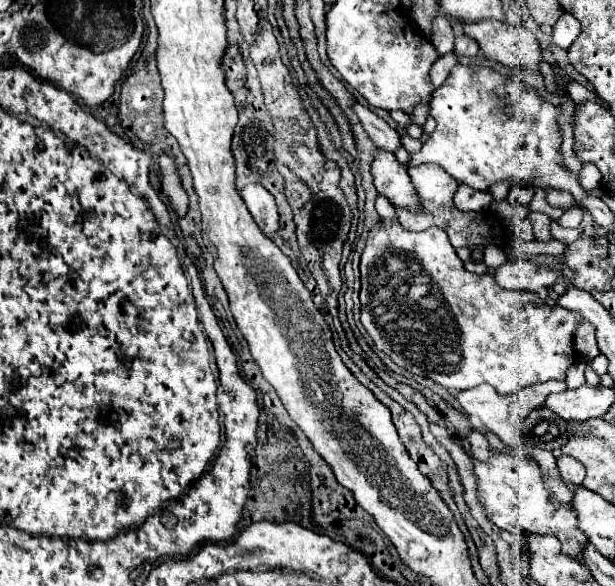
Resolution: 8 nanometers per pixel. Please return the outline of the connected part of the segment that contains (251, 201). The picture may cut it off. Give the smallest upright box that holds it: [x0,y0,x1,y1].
[240,184,280,238]

